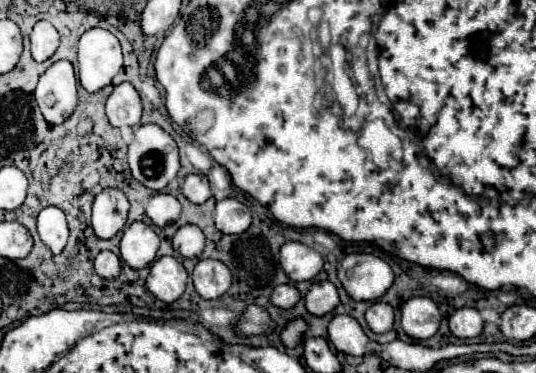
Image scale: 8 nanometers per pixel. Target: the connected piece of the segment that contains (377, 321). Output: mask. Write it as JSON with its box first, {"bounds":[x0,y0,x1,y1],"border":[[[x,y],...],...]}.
{"bounds":[365,302,393,334],"border":[[[375,302],[367,314],[365,314],[367,326],[375,332],[375,334],[383,334],[389,332],[393,328],[393,308],[385,302]]]}

